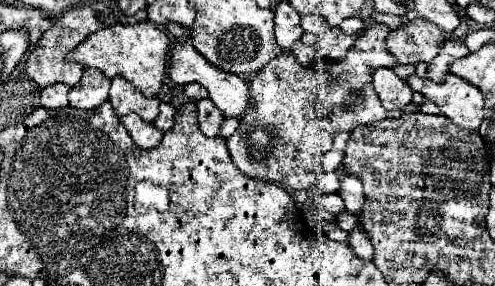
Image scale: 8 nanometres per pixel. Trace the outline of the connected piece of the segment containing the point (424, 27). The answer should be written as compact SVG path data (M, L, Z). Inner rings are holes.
M415 18L409 24L389 32L387 52L395 56L397 64L419 64L431 62L443 48L447 36L437 26L425 18Z

